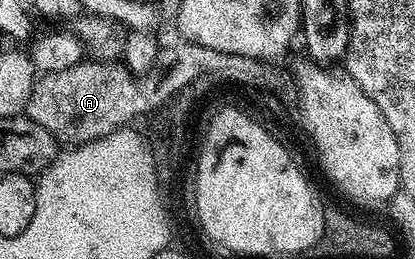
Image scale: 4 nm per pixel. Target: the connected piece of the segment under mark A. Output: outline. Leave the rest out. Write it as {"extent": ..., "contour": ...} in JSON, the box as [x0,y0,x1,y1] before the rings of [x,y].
{"extent":[25,58,152,146],"contour":[[[93,58],[83,59],[81,64],[68,66],[68,70],[56,70],[39,75],[26,103],[25,115],[32,122],[44,126],[59,145],[69,146],[75,140],[87,140],[126,120],[148,106],[152,99],[149,89],[138,88],[129,76],[119,68],[109,68]]]}

